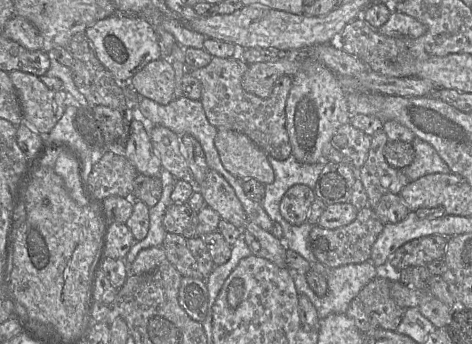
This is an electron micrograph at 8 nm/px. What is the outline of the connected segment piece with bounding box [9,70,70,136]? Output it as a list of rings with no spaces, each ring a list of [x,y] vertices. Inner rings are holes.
[[[22,71],[9,72],[23,112],[23,122],[44,136],[61,119],[70,96],[64,90],[54,91],[40,77]]]

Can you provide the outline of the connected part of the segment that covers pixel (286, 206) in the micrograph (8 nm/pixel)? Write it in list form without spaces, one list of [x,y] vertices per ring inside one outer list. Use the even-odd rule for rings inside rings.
[[[304,184],[290,187],[280,202],[280,213],[292,225],[307,222],[311,204],[315,199],[313,189]]]

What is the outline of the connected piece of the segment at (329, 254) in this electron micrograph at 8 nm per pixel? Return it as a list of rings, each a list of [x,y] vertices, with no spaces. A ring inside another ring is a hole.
[[[365,207],[358,210],[356,219],[346,226],[327,229],[313,225],[310,234],[310,248],[316,259],[328,268],[336,268],[348,264],[360,264],[370,260],[372,246],[384,228],[384,223],[374,210]]]

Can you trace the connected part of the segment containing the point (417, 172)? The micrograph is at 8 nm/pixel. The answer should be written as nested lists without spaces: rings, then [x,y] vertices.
[[[415,136],[412,146],[415,151],[413,162],[409,166],[399,169],[409,178],[410,182],[428,174],[452,172],[428,142]]]

